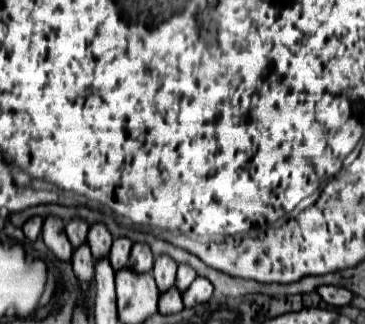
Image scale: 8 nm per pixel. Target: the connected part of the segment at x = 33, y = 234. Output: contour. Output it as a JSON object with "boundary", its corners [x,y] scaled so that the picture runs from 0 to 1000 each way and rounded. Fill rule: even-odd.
{"boundary":[[[90,667],[85,679],[74,679],[63,691],[63,716],[85,747],[96,747],[112,728],[112,704],[118,704],[118,679],[107,667]]]}

